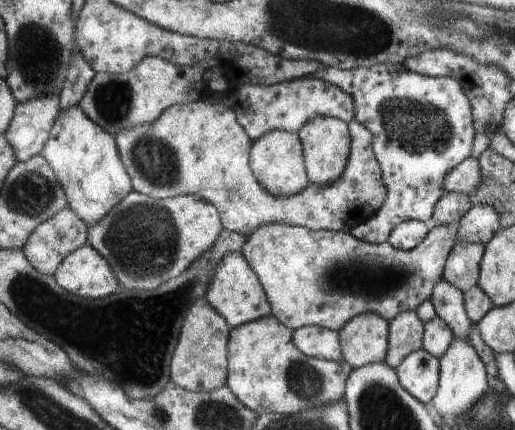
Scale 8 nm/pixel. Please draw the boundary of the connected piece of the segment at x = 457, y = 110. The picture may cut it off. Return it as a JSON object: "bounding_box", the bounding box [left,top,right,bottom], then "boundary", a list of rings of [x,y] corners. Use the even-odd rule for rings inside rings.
{"bounding_box":[313,63,474,244],"boundary":[[[377,63],[371,67],[356,67],[350,70],[324,67],[313,75],[323,78],[354,97],[357,104],[356,120],[374,135],[374,152],[378,156],[387,186],[388,196],[383,207],[367,221],[355,226],[350,232],[357,239],[372,244],[389,242],[393,230],[407,220],[429,223],[434,206],[442,197],[442,183],[446,173],[473,153],[474,134],[471,110],[458,81],[449,76],[428,76],[410,70],[405,64]]]}

